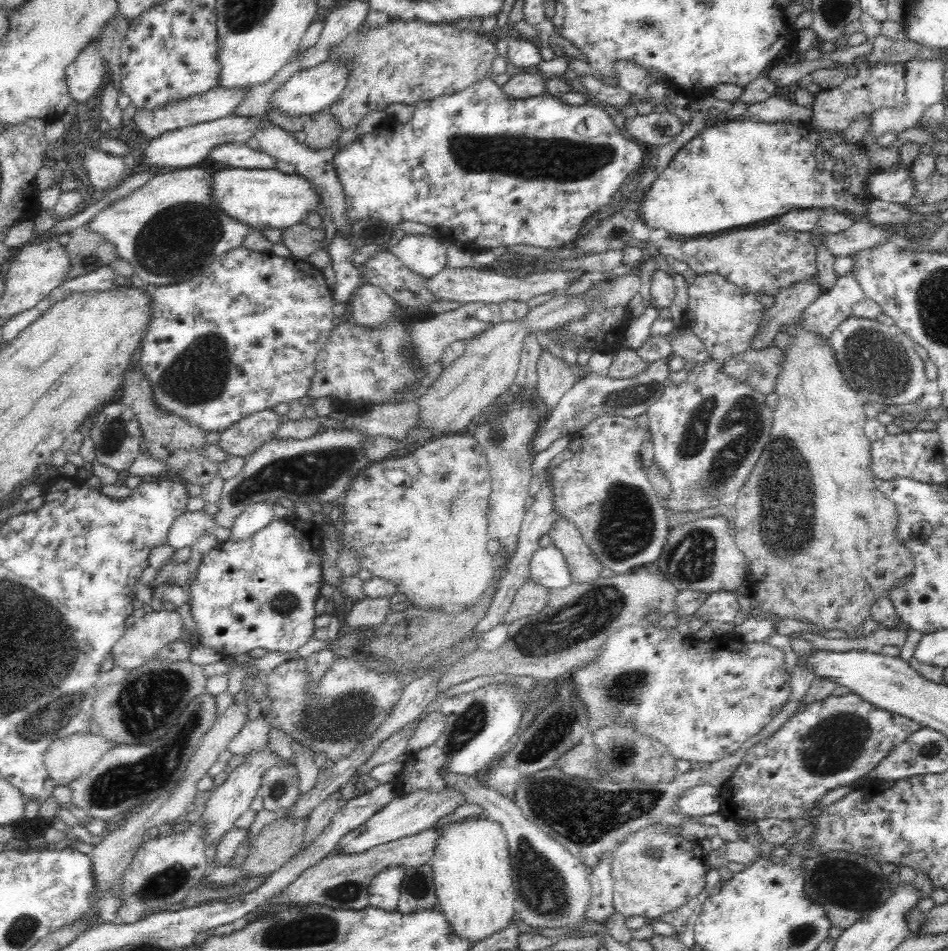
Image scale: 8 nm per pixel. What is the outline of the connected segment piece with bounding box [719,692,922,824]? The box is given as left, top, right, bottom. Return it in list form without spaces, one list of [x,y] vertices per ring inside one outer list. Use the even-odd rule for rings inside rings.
[[[856,693],[843,696],[828,695],[821,701],[808,703],[790,717],[774,734],[760,740],[756,745],[747,746],[747,754],[734,774],[720,787],[721,808],[719,814],[737,824],[750,824],[754,820],[780,818],[798,820],[804,818],[812,806],[830,790],[852,785],[869,772],[896,746],[906,742],[920,724],[866,702]]]

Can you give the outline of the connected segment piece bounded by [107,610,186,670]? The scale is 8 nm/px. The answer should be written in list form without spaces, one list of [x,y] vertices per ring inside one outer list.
[[[152,612],[138,618],[133,627],[119,638],[111,648],[108,657],[124,670],[137,669],[154,656],[162,646],[185,637],[186,633],[180,615],[177,612]]]

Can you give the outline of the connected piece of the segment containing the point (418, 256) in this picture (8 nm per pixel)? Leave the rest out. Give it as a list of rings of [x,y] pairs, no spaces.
[[[404,234],[391,250],[403,266],[426,279],[447,268],[447,248],[431,235]]]

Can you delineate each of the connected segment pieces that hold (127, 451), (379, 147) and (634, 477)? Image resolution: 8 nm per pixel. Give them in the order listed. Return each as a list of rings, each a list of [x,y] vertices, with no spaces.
[[[110,402],[105,405],[93,418],[93,428],[90,429],[89,434],[96,445],[97,462],[117,472],[128,471],[142,450],[143,438],[140,423],[132,409],[124,403]]]
[[[484,76],[482,80],[472,83],[457,93],[440,96],[434,100],[422,100],[415,105],[414,115],[408,122],[399,122],[399,126],[382,126],[382,130],[358,137],[352,144],[335,149],[333,163],[345,192],[346,216],[350,220],[363,218],[378,218],[396,224],[400,222],[418,222],[435,229],[442,237],[450,236],[460,242],[472,242],[474,246],[489,250],[498,246],[506,248],[514,244],[530,244],[538,248],[546,248],[549,252],[562,248],[567,242],[576,240],[584,220],[602,206],[606,206],[612,196],[630,172],[634,172],[642,164],[642,144],[630,137],[614,124],[612,118],[602,106],[570,105],[554,95],[536,95],[532,98],[512,99],[508,97],[491,76]]]
[[[600,415],[572,435],[568,446],[550,462],[548,468],[553,478],[555,511],[578,528],[593,557],[615,575],[657,561],[671,532],[667,511],[652,490],[646,468],[641,464],[643,442],[645,430],[635,419],[622,415]]]

